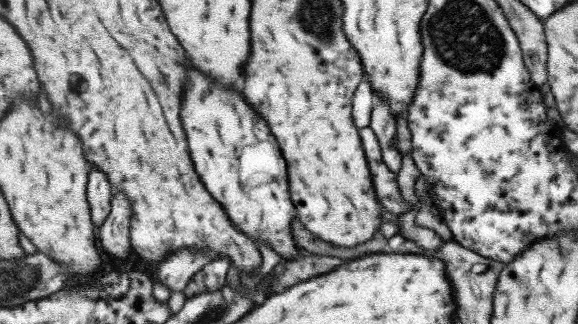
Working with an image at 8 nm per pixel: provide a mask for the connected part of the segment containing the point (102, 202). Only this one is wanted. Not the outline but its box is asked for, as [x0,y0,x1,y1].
[88,165,113,228]

